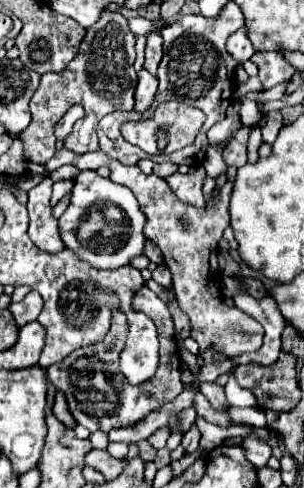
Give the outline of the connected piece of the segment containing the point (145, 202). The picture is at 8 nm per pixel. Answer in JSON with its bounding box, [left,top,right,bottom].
[45,149,263,357]

